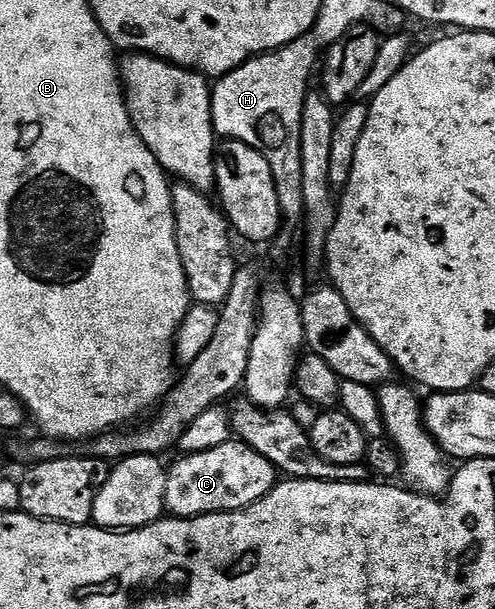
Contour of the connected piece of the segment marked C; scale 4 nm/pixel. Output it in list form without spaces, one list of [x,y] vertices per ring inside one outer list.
[[[230,439],[227,443],[223,443],[219,447],[211,447],[211,451],[203,451],[202,453],[190,453],[188,455],[178,456],[178,461],[168,466],[167,469],[167,491],[165,492],[165,513],[171,517],[202,517],[208,513],[233,513],[236,509],[245,509],[248,505],[255,504],[259,499],[266,497],[273,486],[277,484],[279,480],[279,471],[272,465],[270,461],[263,455],[259,455],[259,451],[255,451],[246,445],[244,441],[240,439]]]

